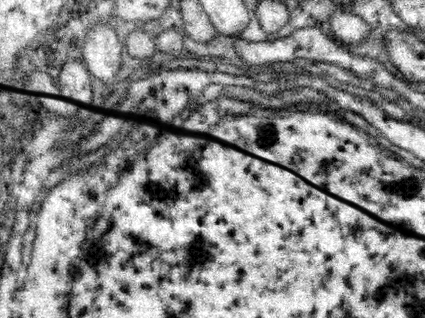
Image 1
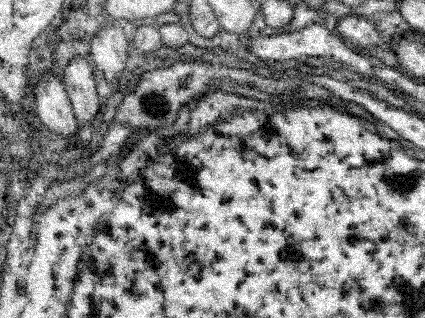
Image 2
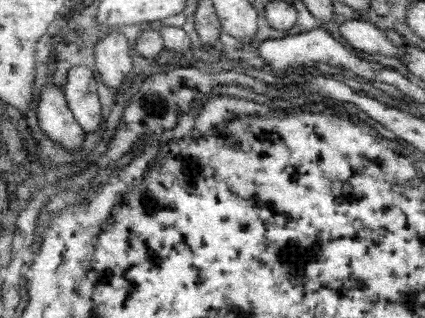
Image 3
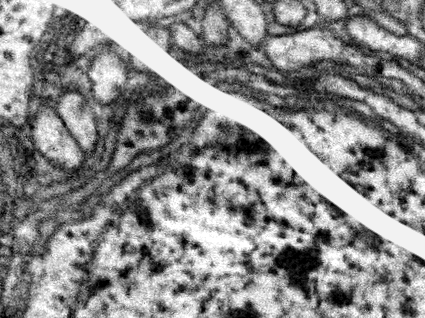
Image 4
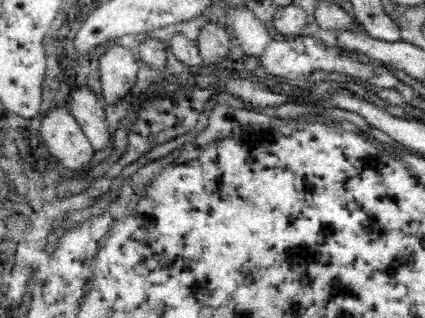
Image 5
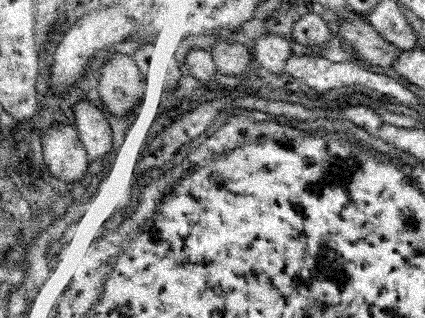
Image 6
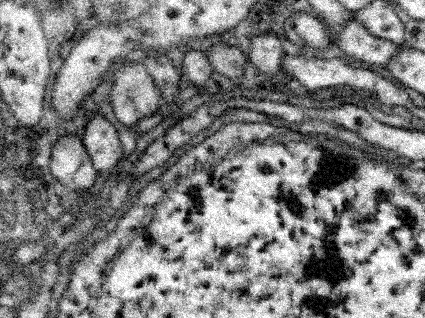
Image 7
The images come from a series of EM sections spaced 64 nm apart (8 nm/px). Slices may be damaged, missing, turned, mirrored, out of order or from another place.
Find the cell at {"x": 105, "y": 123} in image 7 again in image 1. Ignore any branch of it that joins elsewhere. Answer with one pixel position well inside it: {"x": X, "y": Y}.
{"x": 74, "y": 82}

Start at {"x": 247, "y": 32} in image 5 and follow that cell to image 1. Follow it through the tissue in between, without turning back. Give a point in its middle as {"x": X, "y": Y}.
{"x": 229, "y": 15}

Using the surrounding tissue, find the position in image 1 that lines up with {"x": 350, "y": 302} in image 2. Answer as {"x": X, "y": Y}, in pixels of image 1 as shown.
{"x": 353, "y": 293}

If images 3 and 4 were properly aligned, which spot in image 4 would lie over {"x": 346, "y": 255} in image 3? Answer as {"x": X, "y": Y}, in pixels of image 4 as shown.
{"x": 341, "y": 262}

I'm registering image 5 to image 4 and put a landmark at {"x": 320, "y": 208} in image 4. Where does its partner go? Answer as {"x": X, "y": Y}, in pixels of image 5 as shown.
{"x": 326, "y": 199}

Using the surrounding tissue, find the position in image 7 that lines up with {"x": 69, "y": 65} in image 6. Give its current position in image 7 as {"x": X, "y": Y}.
{"x": 79, "y": 69}

